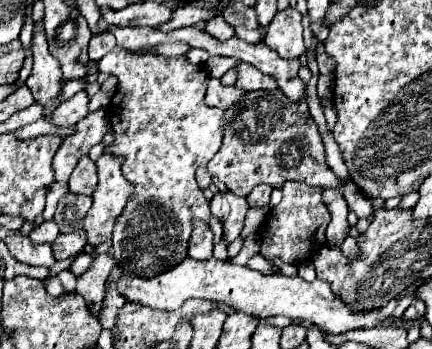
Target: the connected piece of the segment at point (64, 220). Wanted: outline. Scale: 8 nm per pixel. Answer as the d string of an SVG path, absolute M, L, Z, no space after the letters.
M66 194L56 208L54 220L60 226L60 232L74 232L84 226L84 216L88 214L92 206L90 196L80 196L80 194Z

